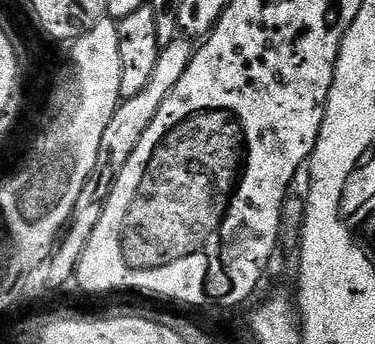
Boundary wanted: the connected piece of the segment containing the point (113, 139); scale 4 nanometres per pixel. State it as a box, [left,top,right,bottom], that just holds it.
[100,40,195,170]

